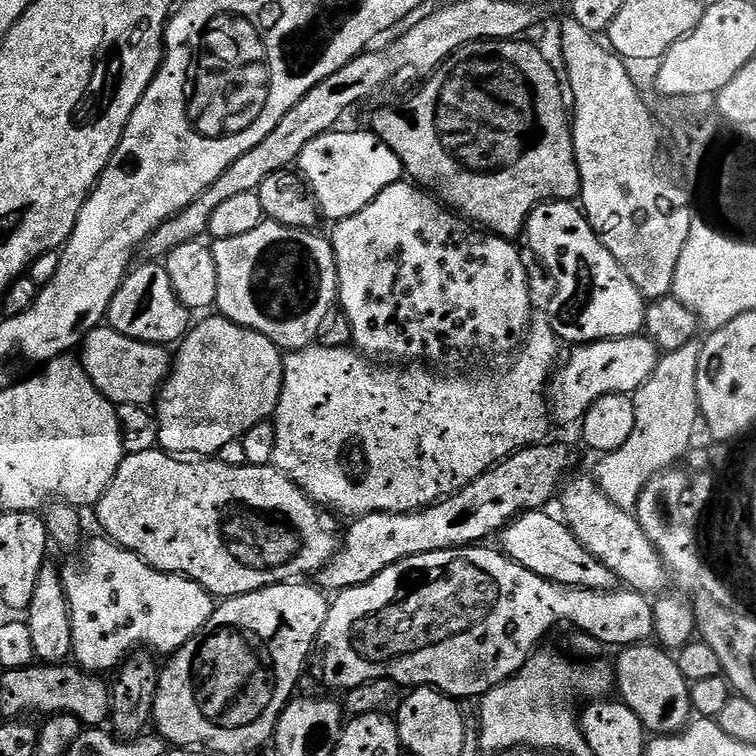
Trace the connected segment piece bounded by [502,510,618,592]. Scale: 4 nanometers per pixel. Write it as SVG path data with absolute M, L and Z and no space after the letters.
M551 511L525 512L516 517L502 533L504 555L514 562L526 566L534 574L562 584L565 588L585 588L591 592L610 592L617 587L616 576L594 554L590 554L578 542L578 538L563 519L551 516Z

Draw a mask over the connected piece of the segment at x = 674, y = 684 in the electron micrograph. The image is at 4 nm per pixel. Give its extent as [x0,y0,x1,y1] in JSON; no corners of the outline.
[614,642,693,736]

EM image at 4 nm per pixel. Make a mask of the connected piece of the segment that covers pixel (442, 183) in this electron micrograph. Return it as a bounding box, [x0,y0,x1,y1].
[370,38,580,241]

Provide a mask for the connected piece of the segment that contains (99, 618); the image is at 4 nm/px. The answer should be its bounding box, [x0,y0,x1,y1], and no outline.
[60,539,214,674]

